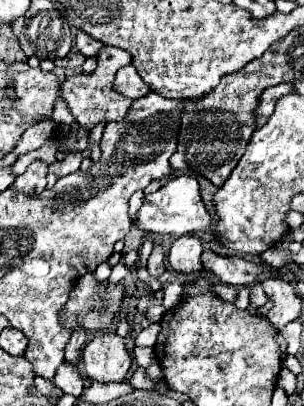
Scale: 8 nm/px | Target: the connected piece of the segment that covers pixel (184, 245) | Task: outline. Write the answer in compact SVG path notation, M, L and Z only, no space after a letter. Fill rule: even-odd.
M181 236L173 242L169 250L169 264L177 272L201 272L203 262L201 262L201 252L203 252L203 242L191 236Z

